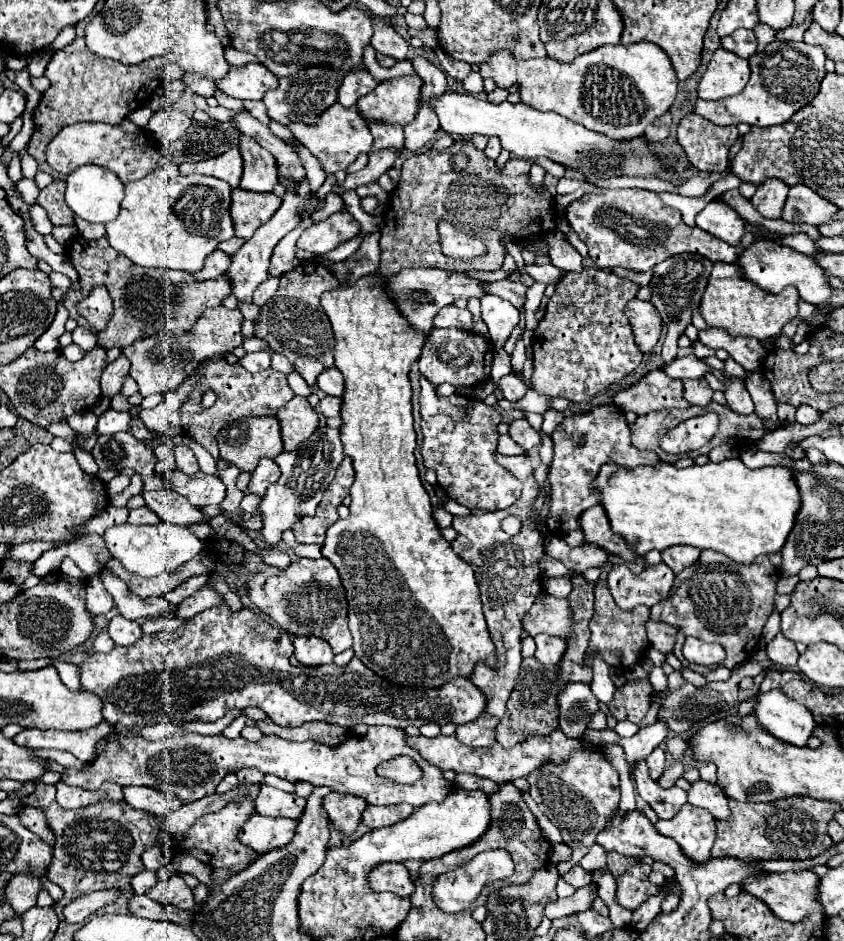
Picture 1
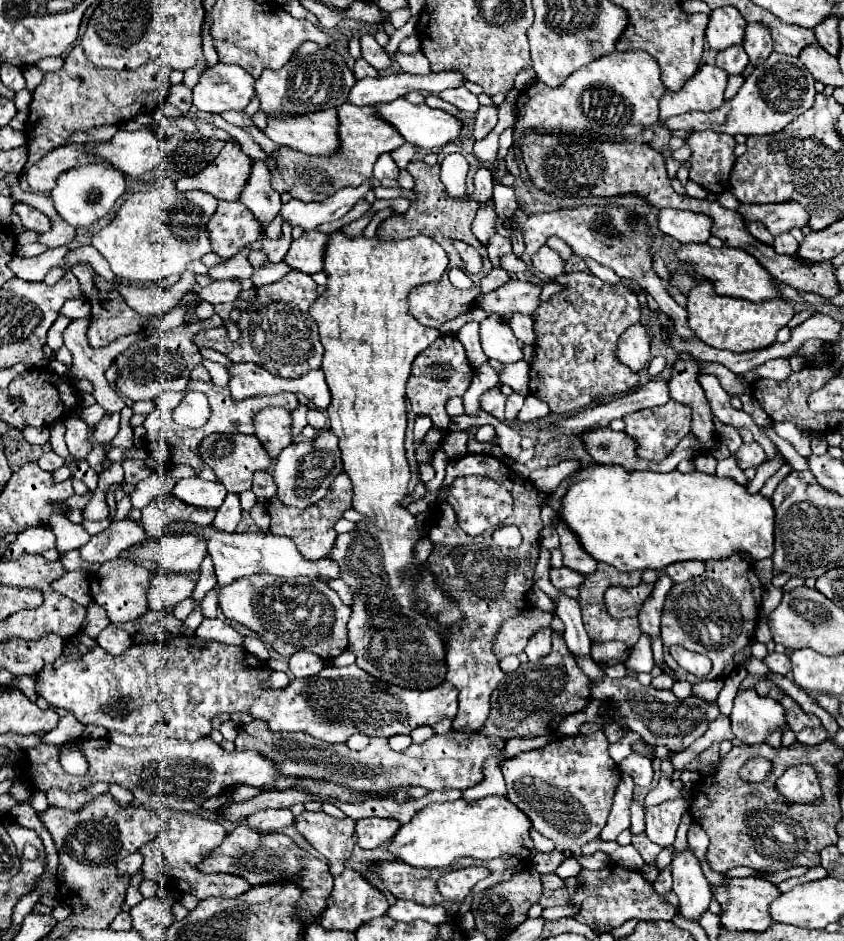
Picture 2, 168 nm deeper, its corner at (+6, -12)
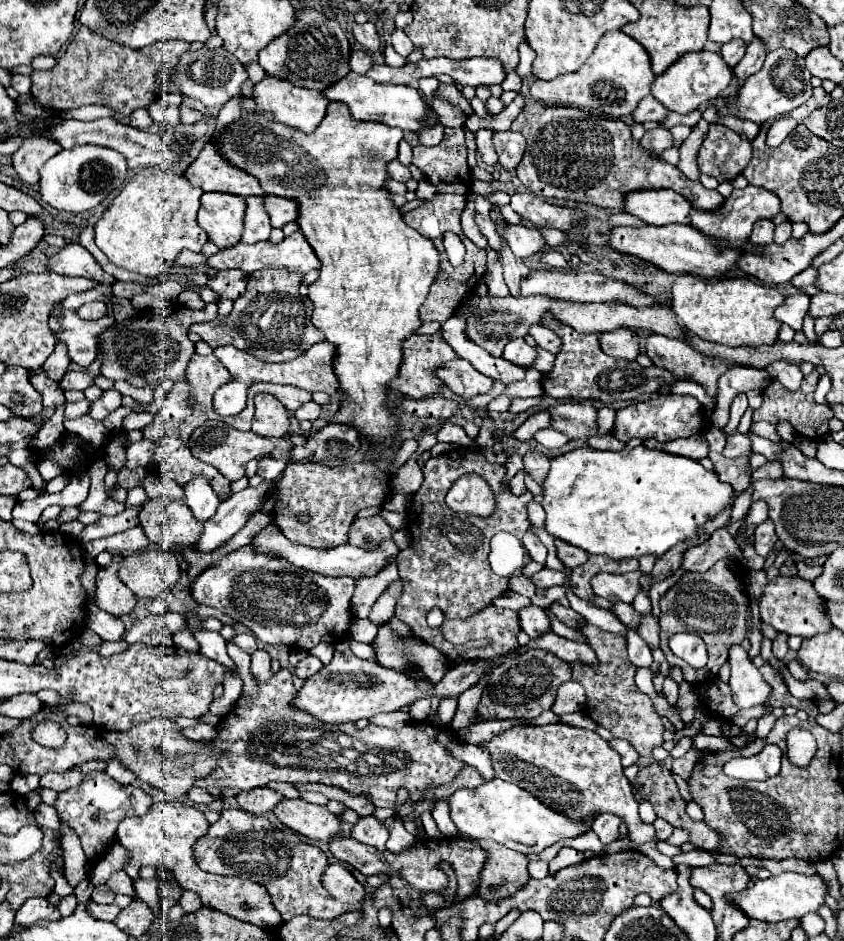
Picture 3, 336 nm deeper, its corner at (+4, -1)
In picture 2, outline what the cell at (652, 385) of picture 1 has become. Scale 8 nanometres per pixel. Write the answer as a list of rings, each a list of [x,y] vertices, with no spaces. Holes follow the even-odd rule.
[[[669,400],[663,406],[663,418],[659,418],[659,414],[653,408],[649,408],[623,416],[623,422],[625,422],[625,434],[629,434],[635,440],[637,456],[645,460],[663,460],[681,442],[681,438],[685,438],[691,432],[691,410],[685,404]]]

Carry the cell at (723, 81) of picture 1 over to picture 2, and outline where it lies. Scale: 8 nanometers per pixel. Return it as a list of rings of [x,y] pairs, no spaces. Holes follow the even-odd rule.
[[[703,64],[701,70],[697,70],[681,90],[671,92],[665,90],[665,94],[659,100],[661,118],[671,118],[685,112],[709,112],[723,104],[723,92],[727,86],[727,72],[719,66]]]

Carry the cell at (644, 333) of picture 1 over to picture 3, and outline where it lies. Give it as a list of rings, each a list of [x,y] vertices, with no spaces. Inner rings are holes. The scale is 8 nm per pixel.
[[[617,329],[607,331],[601,335],[601,347],[607,355],[615,359],[631,359],[635,361],[641,353],[641,337],[635,335],[631,329]]]

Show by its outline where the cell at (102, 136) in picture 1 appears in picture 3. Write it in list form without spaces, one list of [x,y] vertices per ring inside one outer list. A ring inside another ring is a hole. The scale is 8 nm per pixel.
[[[29,137],[21,145],[21,149],[13,153],[13,167],[25,183],[35,185],[39,181],[39,169],[61,149],[63,147],[55,145],[55,141],[43,141],[43,137]]]

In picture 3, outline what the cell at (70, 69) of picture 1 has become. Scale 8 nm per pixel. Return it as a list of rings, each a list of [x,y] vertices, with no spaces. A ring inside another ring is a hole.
[[[81,27],[51,71],[31,73],[31,95],[39,105],[53,111],[77,109],[83,105],[107,105],[129,115],[137,107],[149,107],[165,91],[159,73],[163,69],[173,69],[187,49],[189,43],[185,41],[163,41],[135,51]]]

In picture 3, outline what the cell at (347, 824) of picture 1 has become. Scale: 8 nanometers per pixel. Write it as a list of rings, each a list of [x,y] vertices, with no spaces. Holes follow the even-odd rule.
[[[283,799],[273,813],[289,829],[313,839],[331,841],[341,833],[341,817],[333,815],[327,807],[313,805],[301,799]]]

